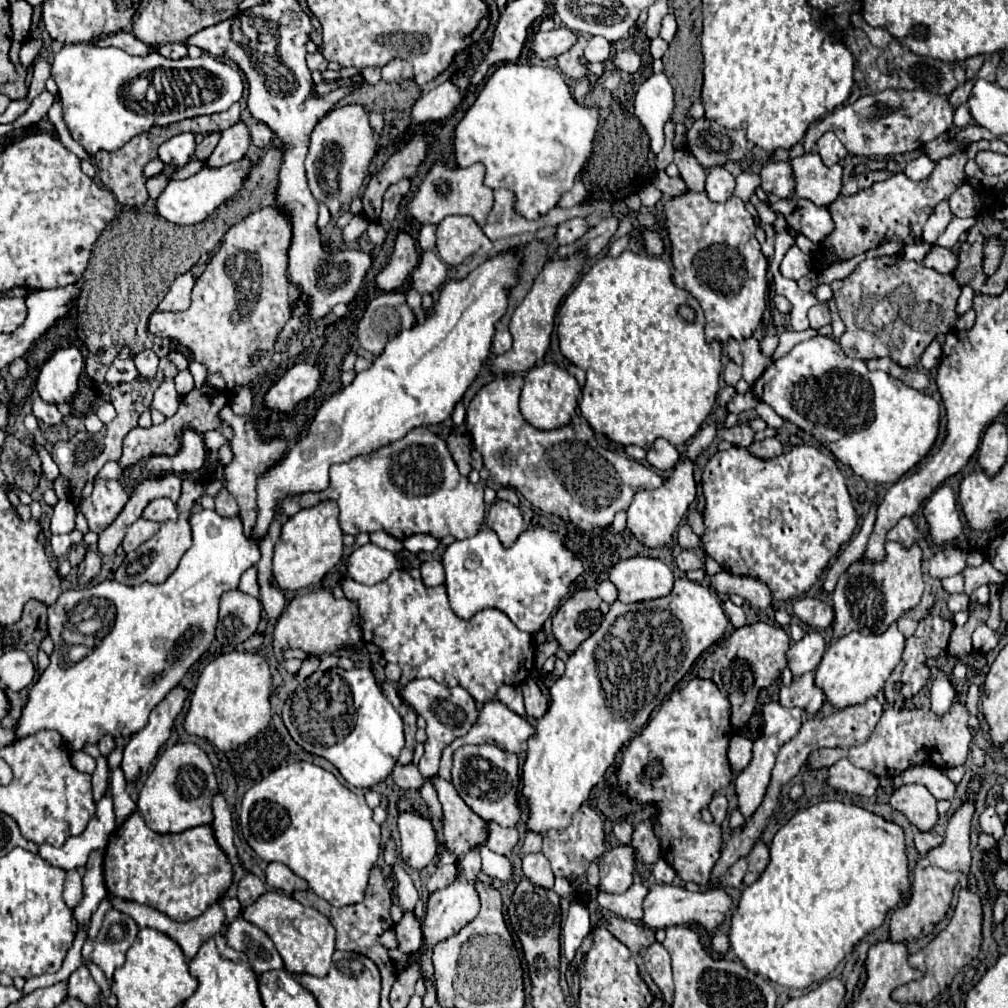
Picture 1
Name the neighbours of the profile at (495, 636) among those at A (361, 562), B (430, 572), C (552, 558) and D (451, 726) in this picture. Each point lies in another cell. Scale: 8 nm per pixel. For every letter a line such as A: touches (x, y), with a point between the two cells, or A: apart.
A: touches (374, 583)
B: touches (430, 586)
C: touches (482, 609)
D: touches (446, 686)

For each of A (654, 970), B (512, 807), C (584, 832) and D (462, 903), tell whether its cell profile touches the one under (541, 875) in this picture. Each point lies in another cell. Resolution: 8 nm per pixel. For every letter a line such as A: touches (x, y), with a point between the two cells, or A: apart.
A: apart
B: apart
C: touches (549, 862)
D: apart

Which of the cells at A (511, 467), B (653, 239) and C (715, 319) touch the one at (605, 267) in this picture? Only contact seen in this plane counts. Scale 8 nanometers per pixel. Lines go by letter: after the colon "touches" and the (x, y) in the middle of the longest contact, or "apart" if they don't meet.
A: touches (588, 423)
B: touches (651, 254)
C: touches (699, 305)

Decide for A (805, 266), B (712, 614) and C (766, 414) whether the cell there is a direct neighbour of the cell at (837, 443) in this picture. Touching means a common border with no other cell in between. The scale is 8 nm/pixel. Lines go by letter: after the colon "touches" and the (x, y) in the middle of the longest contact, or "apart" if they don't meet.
A: apart
B: apart
C: touches (772, 408)

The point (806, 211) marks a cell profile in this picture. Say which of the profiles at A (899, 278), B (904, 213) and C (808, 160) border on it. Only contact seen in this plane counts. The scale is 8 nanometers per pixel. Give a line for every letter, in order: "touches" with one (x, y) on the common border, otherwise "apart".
A: apart
B: touches (833, 223)
C: touches (811, 201)

